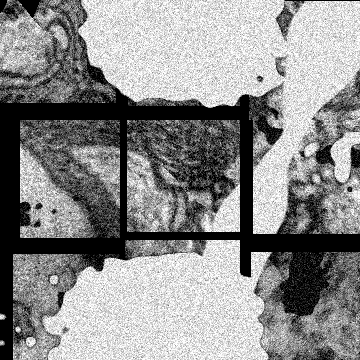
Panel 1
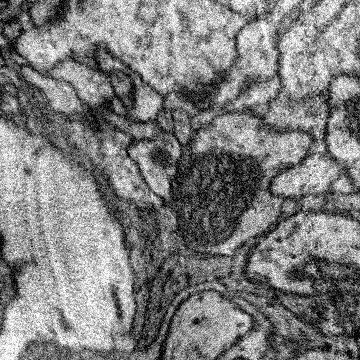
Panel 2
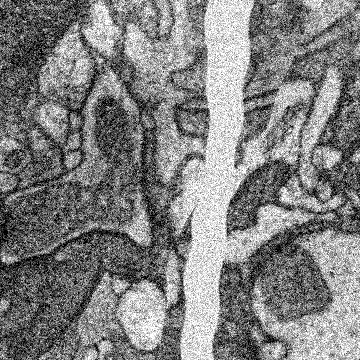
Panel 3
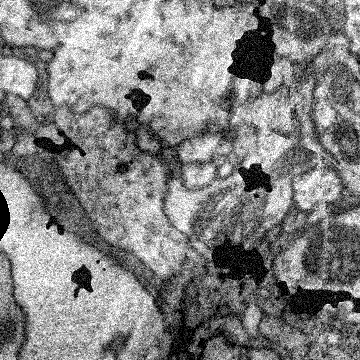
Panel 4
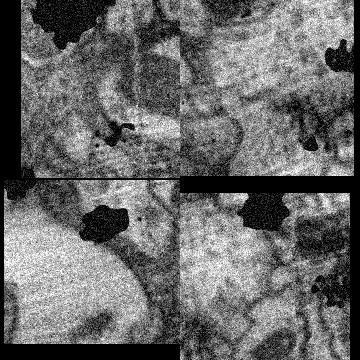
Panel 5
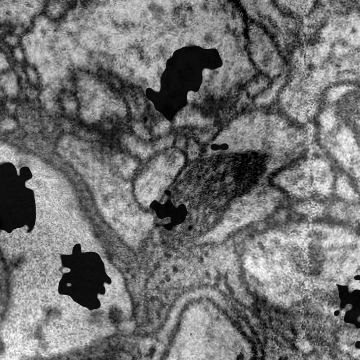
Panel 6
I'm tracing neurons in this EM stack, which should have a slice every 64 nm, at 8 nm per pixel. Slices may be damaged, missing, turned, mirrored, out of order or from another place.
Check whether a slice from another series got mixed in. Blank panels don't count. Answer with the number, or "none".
3

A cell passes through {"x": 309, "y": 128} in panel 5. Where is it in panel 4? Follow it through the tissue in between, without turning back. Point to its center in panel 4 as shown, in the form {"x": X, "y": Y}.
{"x": 147, "y": 141}

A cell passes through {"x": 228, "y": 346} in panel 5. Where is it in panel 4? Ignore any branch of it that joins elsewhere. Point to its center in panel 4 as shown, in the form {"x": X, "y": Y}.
{"x": 246, "y": 141}

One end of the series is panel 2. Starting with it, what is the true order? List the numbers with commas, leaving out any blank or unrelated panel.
2, 6, 1, 4, 5

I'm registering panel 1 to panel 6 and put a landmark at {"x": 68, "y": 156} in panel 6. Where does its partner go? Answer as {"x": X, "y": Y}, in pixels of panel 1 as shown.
{"x": 135, "y": 251}

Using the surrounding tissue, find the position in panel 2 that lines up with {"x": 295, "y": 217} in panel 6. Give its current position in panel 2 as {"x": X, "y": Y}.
{"x": 292, "y": 213}

